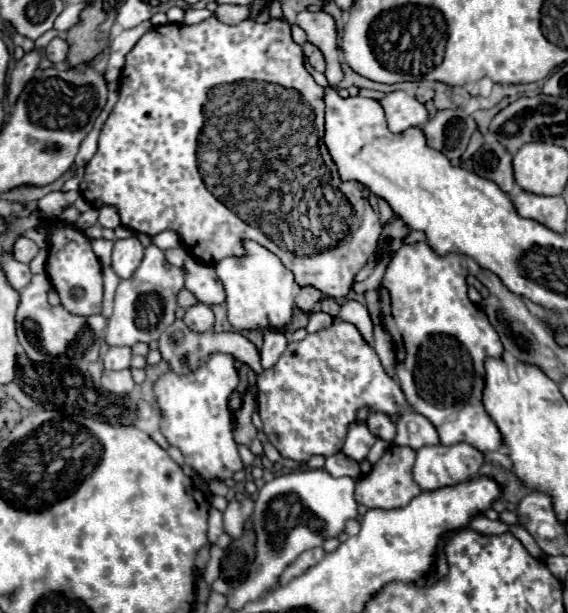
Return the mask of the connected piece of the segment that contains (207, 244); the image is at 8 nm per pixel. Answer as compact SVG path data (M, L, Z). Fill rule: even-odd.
M210 17L198 25L182 25L182 23L162 25L162 27L150 29L136 43L136 47L126 55L126 65L120 75L120 99L114 105L114 111L110 113L110 117L106 119L100 131L98 151L86 165L86 173L80 183L80 193L96 209L100 209L102 205L116 205L120 211L122 225L136 233L144 233L152 237L166 229L178 231L182 235L186 249L196 259L208 265L214 265L220 259L230 257L230 255L242 255L242 239L254 239L262 247L266 247L268 251L272 251L274 255L282 259L282 263L294 273L296 283L300 287L312 285L320 289L326 297L340 299L350 293L356 273L366 265L368 257L376 249L382 223L380 223L378 213L374 213L370 205L364 207L362 217L356 217L354 207L344 197L344 193L330 185L330 171L326 169L326 165L318 165L318 157L320 159L330 157L330 153L322 147L322 139L324 139L324 89L306 71L302 47L292 41L290 25L286 21L272 19L268 23L256 23L252 19L246 19L240 25L230 27L230 25L220 23L216 17ZM212 125L216 127L216 141L202 141L200 131L204 131L204 127L210 129Z

